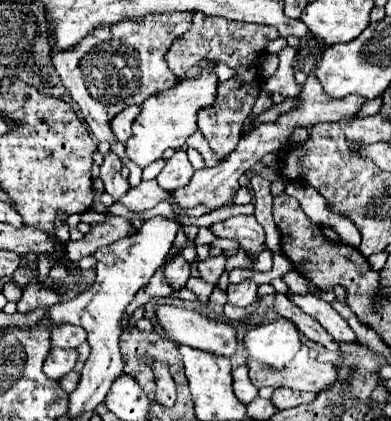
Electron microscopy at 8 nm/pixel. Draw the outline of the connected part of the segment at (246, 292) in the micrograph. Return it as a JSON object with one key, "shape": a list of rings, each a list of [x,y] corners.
{"shape":[[[243,280],[239,284],[229,284],[227,302],[233,306],[251,306],[257,300],[257,284],[251,280]]]}

